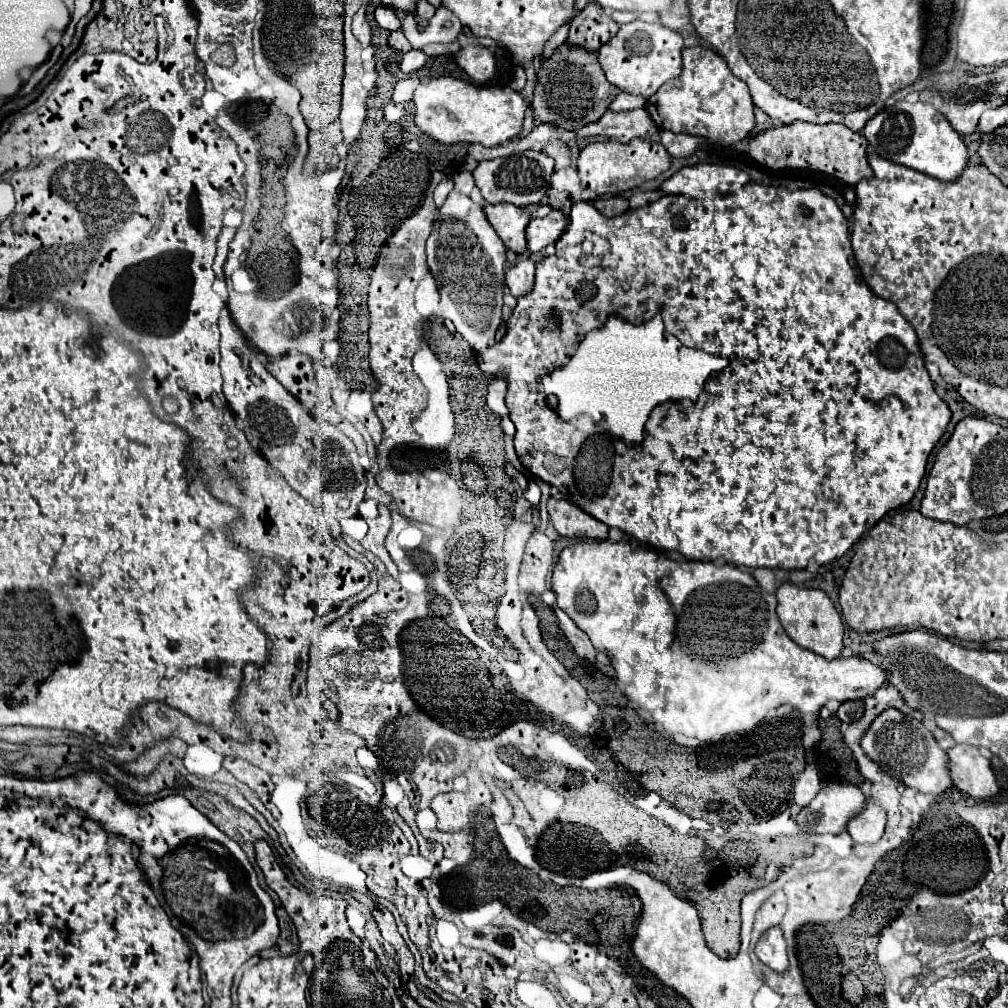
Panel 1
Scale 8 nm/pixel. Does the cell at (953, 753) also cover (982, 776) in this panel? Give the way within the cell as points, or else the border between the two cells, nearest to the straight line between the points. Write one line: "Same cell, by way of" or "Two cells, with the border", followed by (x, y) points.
Same cell, by way of (967, 763)

